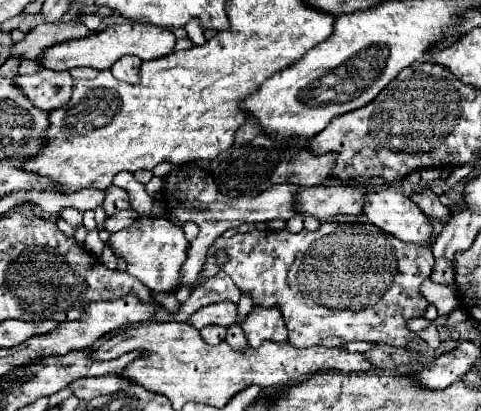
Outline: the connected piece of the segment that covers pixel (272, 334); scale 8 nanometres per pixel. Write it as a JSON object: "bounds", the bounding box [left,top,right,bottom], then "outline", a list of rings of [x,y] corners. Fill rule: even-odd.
{"bounds":[241,307,287,347],"outline":[[[253,307],[241,327],[251,347],[259,347],[263,341],[287,341],[287,329],[277,307]]]}

